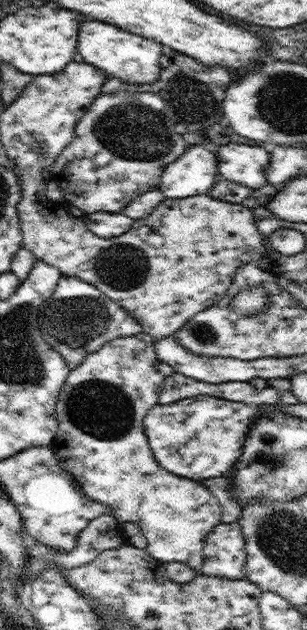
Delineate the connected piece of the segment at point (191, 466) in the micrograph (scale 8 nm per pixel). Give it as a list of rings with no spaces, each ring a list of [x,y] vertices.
[[[197,395],[148,410],[143,421],[146,437],[156,461],[174,475],[204,481],[226,475],[240,459],[244,439],[263,411],[262,406],[249,405],[238,399],[214,395]]]

